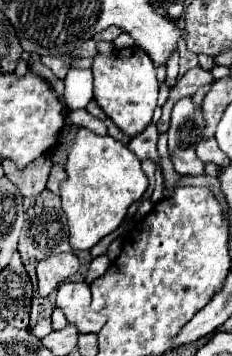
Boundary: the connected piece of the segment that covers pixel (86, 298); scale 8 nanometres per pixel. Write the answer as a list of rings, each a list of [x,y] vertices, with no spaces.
[[[64,282],[58,288],[56,306],[66,314],[68,322],[76,324],[80,334],[96,334],[106,322],[96,310],[90,308],[90,288],[86,282]]]

